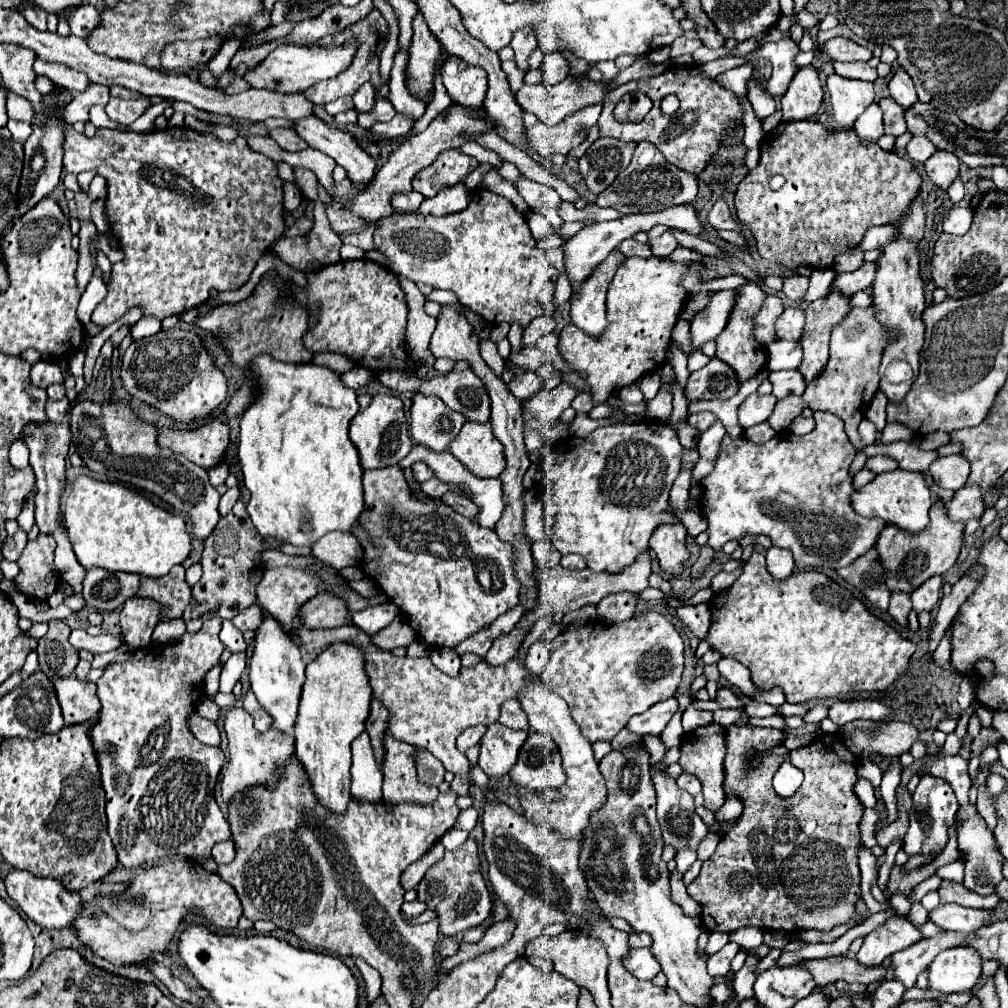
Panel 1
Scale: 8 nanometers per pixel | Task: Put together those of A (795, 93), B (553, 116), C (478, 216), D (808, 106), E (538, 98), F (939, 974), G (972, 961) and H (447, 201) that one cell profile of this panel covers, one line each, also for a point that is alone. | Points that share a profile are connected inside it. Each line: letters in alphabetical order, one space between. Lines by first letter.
A D
B E
C
F G
H

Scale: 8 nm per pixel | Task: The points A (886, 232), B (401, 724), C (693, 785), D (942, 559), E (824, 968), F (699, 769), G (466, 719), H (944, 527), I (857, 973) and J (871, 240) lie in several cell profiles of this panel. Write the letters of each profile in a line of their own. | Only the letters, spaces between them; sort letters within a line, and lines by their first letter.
A J
B G
C
D H
E I
F

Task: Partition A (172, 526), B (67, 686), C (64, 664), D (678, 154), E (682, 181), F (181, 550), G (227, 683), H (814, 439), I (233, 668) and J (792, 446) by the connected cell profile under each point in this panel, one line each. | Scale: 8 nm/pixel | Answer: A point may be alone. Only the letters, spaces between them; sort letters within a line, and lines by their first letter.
A F
B
C
D
E
G I
H J

